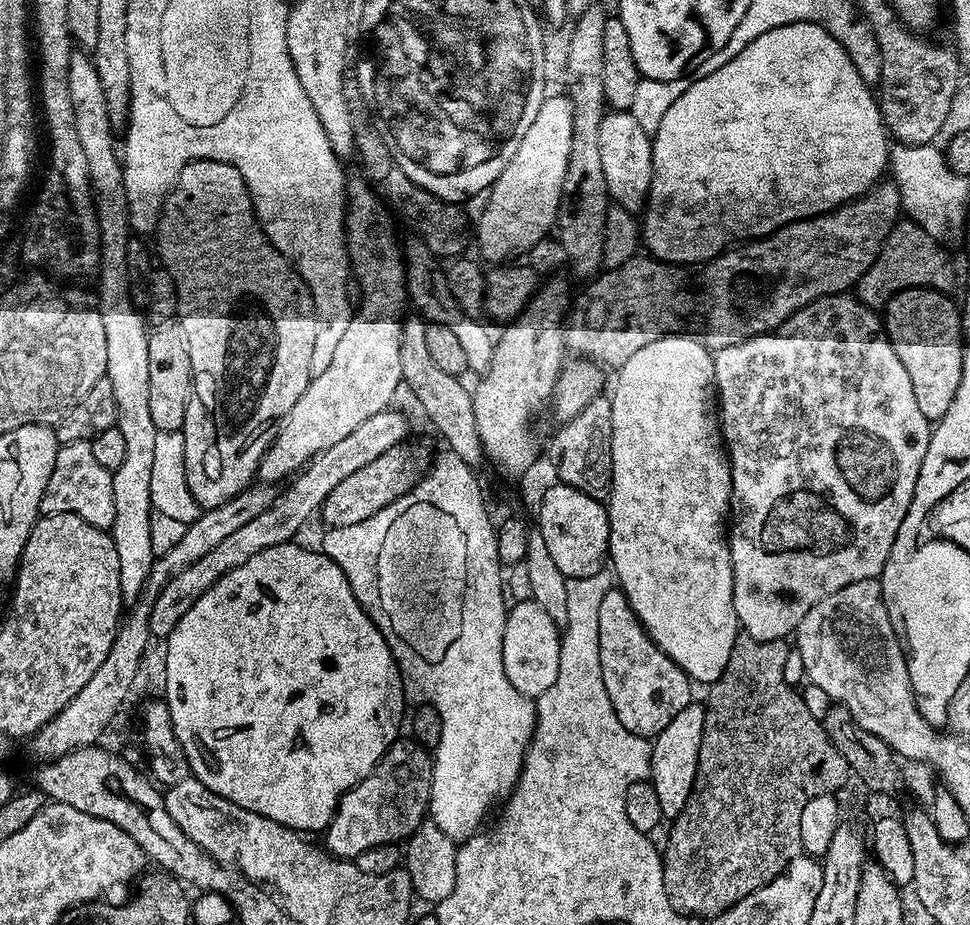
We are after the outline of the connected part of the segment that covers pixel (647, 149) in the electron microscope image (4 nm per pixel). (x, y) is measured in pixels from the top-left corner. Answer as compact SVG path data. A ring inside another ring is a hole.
M608 110L605 111L600 125L598 126L598 155L602 158L602 174L606 178L608 195L613 201L616 200L621 209L645 207L648 199L648 189L651 186L652 172L652 140L649 133L644 132L641 125L628 110Z

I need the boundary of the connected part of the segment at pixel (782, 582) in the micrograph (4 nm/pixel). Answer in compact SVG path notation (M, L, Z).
M828 294L823 298L813 300L807 307L800 308L799 311L793 312L790 317L790 323L787 325L788 332L784 332L781 336L756 336L753 340L744 340L741 344L728 344L719 353L713 355L712 365L714 366L714 381L715 395L720 395L720 404L718 400L718 419L720 422L720 431L724 437L724 443L727 451L730 453L730 463L732 466L732 498L730 501L730 531L726 536L728 546L728 559L732 561L732 605L736 611L736 619L739 627L743 629L749 636L753 636L755 640L767 642L769 640L780 640L784 635L789 635L790 625L792 620L792 603L795 602L796 596L803 594L807 588L815 586L819 580L824 580L827 576L832 576L835 572L852 572L856 568L855 575L860 578L876 578L879 577L881 569L884 568L884 563L887 562L889 556L893 555L894 545L898 539L898 533L901 531L900 519L903 521L906 516L906 501L910 496L910 489L913 487L914 473L917 471L920 463L920 458L923 452L928 448L928 437L930 435L930 422L922 414L922 410L918 410L918 401L914 398L914 386L910 386L910 374L906 374L906 366L902 366L902 361L898 359L898 354L894 354L894 346L888 340L888 334L884 330L881 317L876 316L864 304L859 304L852 296L834 296L838 294Z

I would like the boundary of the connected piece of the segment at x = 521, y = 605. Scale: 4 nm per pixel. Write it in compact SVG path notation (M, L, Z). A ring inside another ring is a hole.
M531 598L520 600L516 605L507 609L504 617L504 633L502 634L502 666L506 670L506 678L510 678L510 684L523 696L539 698L543 692L554 682L558 674L558 658L560 657L560 633L561 629L538 606L538 602Z

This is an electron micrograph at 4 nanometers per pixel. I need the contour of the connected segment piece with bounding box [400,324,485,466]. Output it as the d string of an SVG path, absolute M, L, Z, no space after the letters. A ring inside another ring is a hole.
M408 324L400 328L400 379L403 387L412 391L414 399L420 403L422 411L428 415L428 420L436 424L440 436L449 444L451 455L462 458L467 464L479 465L479 460L485 459L484 448L478 438L476 419L474 418L473 393L464 389L463 379L454 374L446 374L430 358L426 350L426 334L424 328Z

